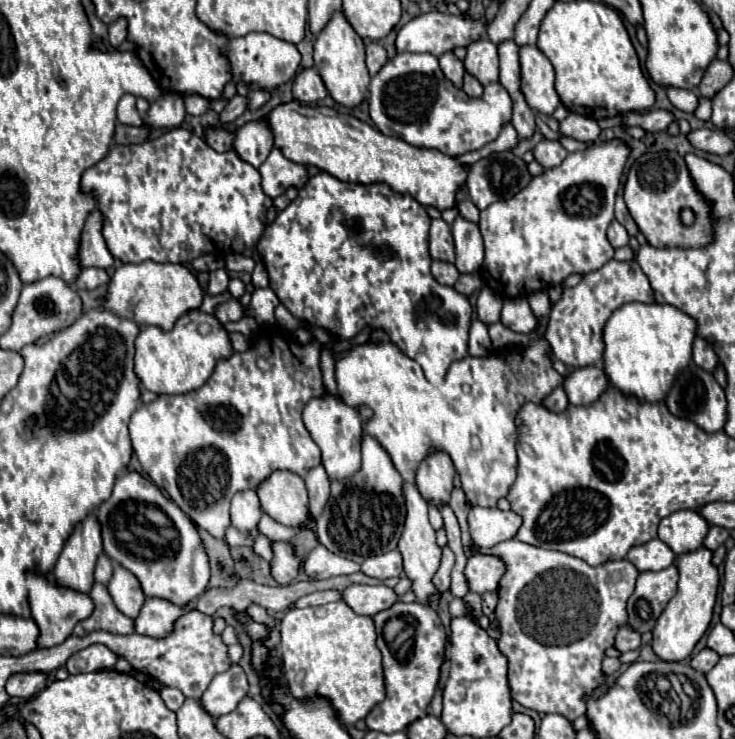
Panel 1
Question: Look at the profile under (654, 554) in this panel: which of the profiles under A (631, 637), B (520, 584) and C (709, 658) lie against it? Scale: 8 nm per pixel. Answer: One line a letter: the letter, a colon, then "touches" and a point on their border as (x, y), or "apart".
A: apart
B: touches (633, 564)
C: apart

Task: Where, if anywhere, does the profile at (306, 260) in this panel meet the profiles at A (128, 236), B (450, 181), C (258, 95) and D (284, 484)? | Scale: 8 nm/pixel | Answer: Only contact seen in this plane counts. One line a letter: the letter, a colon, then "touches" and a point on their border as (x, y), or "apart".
A: touches (259, 237)
B: touches (372, 184)
C: apart
D: apart

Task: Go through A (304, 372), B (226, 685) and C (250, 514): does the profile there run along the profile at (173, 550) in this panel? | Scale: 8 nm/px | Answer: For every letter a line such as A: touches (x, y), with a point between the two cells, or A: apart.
A: touches (171, 499)
B: apart
C: apart

